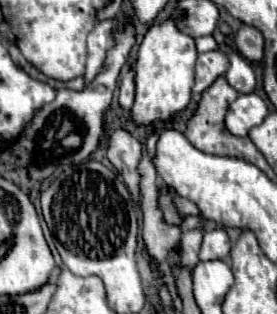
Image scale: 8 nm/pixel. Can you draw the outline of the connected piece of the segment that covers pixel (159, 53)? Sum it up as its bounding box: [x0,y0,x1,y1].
[130,18,196,126]

